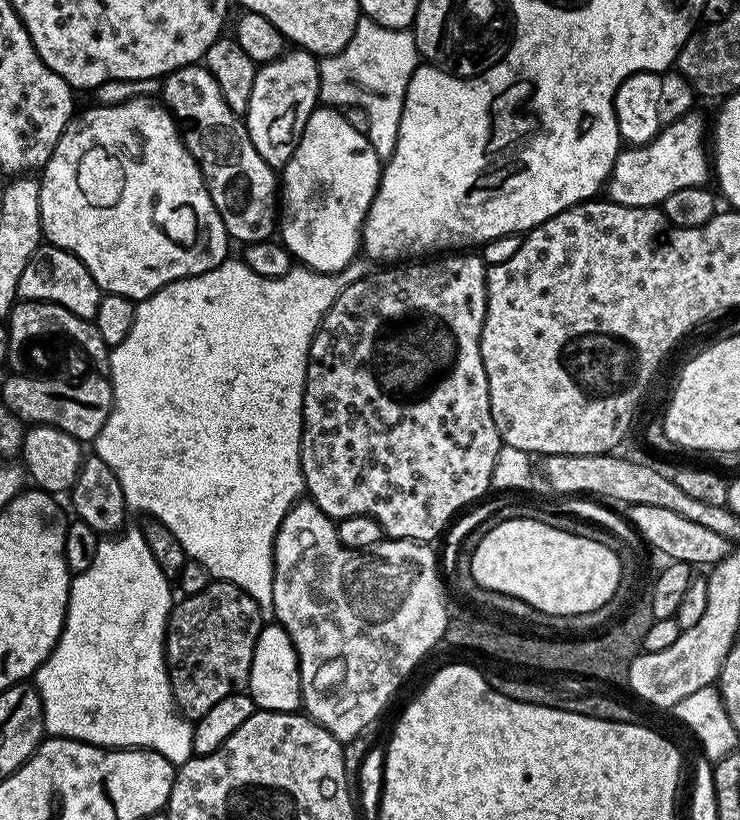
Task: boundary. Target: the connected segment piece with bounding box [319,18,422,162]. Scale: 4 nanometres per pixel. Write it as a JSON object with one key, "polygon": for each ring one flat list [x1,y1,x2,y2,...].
{"polygon":[[362,18,354,30,354,38,338,54,325,56,320,65,320,100,328,106,355,106,368,115,367,138,381,161,387,162,398,142,398,126,402,122,402,106,406,86,421,63,416,37,403,28,387,28]]}

